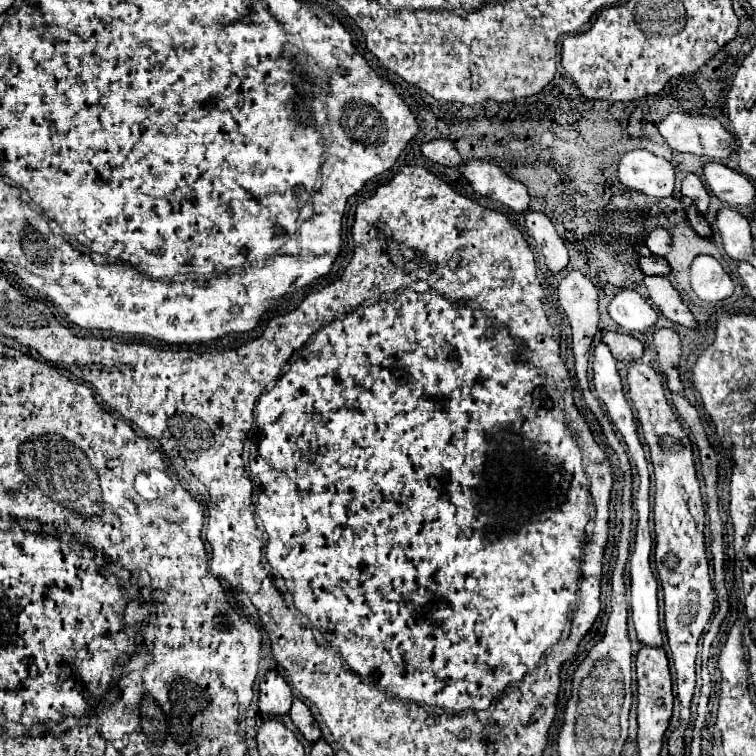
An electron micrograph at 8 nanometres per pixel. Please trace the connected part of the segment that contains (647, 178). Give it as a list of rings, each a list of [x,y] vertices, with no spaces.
[[[632,150],[618,162],[618,180],[630,190],[664,198],[674,190],[674,168],[668,160],[648,150]]]

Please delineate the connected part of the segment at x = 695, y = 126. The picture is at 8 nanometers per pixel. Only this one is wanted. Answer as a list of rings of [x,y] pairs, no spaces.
[[[670,112],[658,124],[658,130],[676,152],[690,152],[724,162],[736,150],[734,136],[710,116]]]

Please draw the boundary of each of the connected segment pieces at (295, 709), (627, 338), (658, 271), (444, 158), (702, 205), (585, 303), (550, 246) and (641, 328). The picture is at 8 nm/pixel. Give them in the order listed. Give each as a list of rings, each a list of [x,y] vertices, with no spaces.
[[[294,700],[292,702],[292,708],[290,708],[290,718],[294,722],[294,726],[304,734],[304,738],[308,742],[316,742],[320,738],[320,728],[318,728],[318,722],[316,718],[312,716],[310,708],[302,702],[302,700]]]
[[[604,334],[602,342],[608,344],[616,360],[624,360],[624,362],[638,362],[644,352],[642,342],[630,334]]]
[[[644,244],[636,246],[636,258],[638,258],[638,266],[644,274],[656,274],[656,276],[664,276],[668,274],[668,262],[662,256],[654,256]]]
[[[430,140],[430,142],[424,142],[422,144],[422,154],[432,160],[432,162],[438,162],[438,164],[444,164],[444,166],[460,166],[462,164],[462,158],[460,154],[456,152],[456,148],[452,146],[450,140]]]
[[[686,174],[686,178],[682,180],[682,194],[688,196],[688,198],[692,198],[694,204],[696,204],[696,208],[698,208],[702,214],[708,210],[708,200],[710,200],[710,196],[708,196],[708,190],[704,188],[702,180],[700,180],[696,174]]]
[[[570,270],[562,276],[560,284],[558,284],[558,302],[564,308],[570,326],[572,326],[572,350],[574,350],[574,370],[576,370],[576,380],[584,392],[584,400],[588,402],[588,406],[592,406],[592,410],[602,410],[600,402],[592,396],[590,392],[590,384],[586,378],[586,366],[588,366],[588,352],[590,352],[590,344],[592,338],[598,330],[598,288],[580,272],[580,270]]]
[[[526,212],[526,228],[536,242],[536,246],[542,250],[548,270],[560,272],[568,266],[568,250],[564,242],[560,240],[554,224],[544,216],[542,212]]]
[[[632,288],[614,294],[608,304],[608,314],[616,324],[632,334],[646,332],[658,320],[658,312]]]

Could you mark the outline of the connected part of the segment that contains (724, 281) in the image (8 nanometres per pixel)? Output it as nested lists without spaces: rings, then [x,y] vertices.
[[[700,254],[690,266],[690,284],[700,300],[718,302],[734,292],[734,284],[716,258]]]

